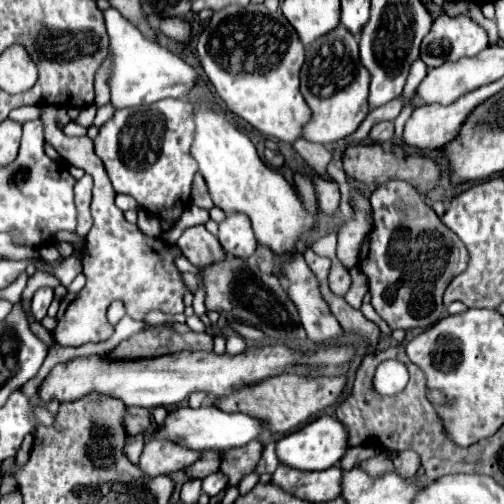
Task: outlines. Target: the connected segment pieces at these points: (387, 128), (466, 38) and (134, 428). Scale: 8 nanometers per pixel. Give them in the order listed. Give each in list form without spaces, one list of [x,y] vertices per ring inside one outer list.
[[[380,122],[380,124],[372,126],[372,132],[370,132],[372,142],[384,144],[384,142],[390,142],[392,138],[394,138],[394,124],[392,122]]]
[[[442,14],[432,22],[430,32],[422,40],[420,60],[428,68],[436,68],[444,62],[456,62],[464,56],[476,56],[484,48],[488,48],[488,34],[480,24],[464,14]]]
[[[128,408],[126,416],[124,416],[124,428],[128,428],[128,434],[138,434],[140,430],[146,432],[152,424],[152,416],[150,416],[150,410],[146,408]]]

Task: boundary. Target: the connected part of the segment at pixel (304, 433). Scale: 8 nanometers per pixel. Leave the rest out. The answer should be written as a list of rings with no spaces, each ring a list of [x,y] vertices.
[[[320,416],[314,422],[306,424],[304,428],[284,436],[282,440],[278,440],[276,444],[276,452],[282,464],[298,468],[298,470],[326,470],[332,468],[334,464],[338,464],[342,460],[342,456],[348,450],[348,430],[344,428],[344,424],[340,424],[340,420],[336,420],[334,416]]]

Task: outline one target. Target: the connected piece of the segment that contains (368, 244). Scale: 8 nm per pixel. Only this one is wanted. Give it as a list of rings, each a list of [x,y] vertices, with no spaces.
[[[388,180],[388,184],[380,186],[380,194],[372,194],[372,210],[374,210],[374,228],[364,240],[360,252],[360,266],[368,278],[372,306],[378,316],[394,330],[394,328],[426,328],[436,324],[442,316],[446,316],[446,308],[442,304],[444,290],[452,282],[454,276],[462,274],[468,266],[468,250],[460,242],[460,238],[442,224],[436,212],[424,204],[416,188],[404,180]]]

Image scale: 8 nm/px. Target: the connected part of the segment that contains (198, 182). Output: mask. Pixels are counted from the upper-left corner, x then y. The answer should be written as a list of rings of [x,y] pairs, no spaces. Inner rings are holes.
[[[196,174],[196,176],[194,176],[194,186],[192,186],[192,202],[194,202],[194,204],[204,206],[206,210],[210,210],[210,208],[214,206],[212,198],[210,198],[210,194],[208,194],[206,182],[202,180],[202,176],[200,176],[200,174]]]

